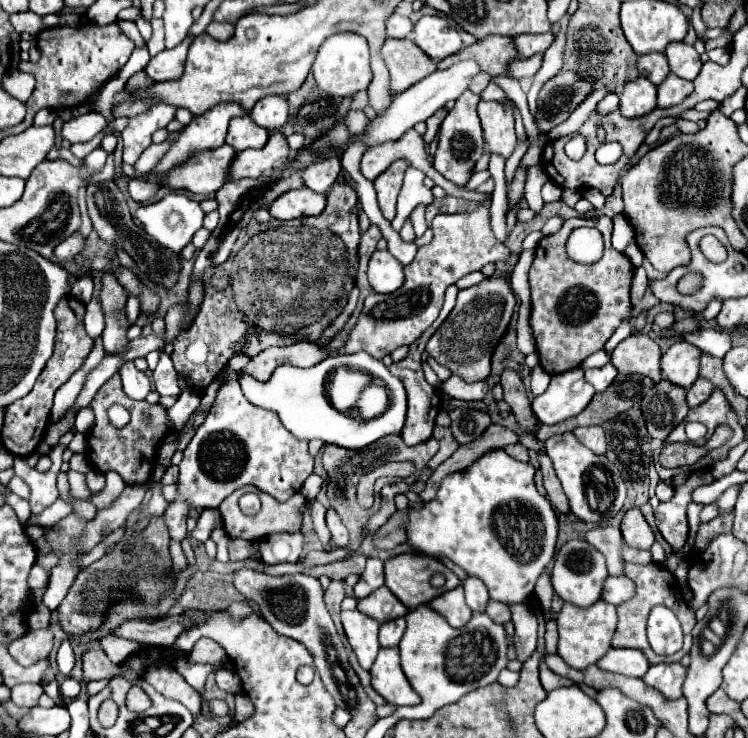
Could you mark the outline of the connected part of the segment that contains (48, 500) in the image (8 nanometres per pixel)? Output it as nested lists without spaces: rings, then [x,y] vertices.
[[[62,442],[52,446],[52,450],[50,450],[52,466],[50,466],[48,472],[36,472],[34,468],[28,466],[26,458],[14,458],[14,472],[16,472],[16,476],[20,476],[30,486],[30,490],[32,490],[32,496],[30,496],[32,514],[40,514],[46,506],[50,506],[52,502],[58,500],[56,474],[60,470],[62,452],[64,450],[66,450],[66,446]]]

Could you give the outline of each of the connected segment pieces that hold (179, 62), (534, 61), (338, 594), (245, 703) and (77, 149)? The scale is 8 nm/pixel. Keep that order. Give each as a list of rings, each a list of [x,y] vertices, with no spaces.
[[[186,36],[184,42],[180,42],[176,48],[164,50],[158,56],[154,56],[150,60],[150,64],[146,66],[146,74],[156,80],[156,82],[164,82],[164,80],[176,80],[182,78],[184,72],[184,62],[186,62],[186,52],[192,44],[194,36]]]
[[[540,54],[532,56],[528,60],[512,60],[508,64],[508,68],[506,68],[506,76],[510,76],[510,78],[528,78],[528,76],[534,76],[538,72],[540,64],[542,64],[542,56]]]
[[[332,580],[328,590],[324,592],[324,602],[328,606],[328,612],[332,614],[332,620],[334,620],[336,628],[338,628],[338,632],[342,632],[342,626],[340,626],[340,602],[342,602],[342,598],[344,598],[342,584],[338,580]]]
[[[240,692],[240,694],[236,694],[234,718],[236,718],[238,722],[242,722],[242,720],[244,720],[244,718],[248,718],[248,716],[252,716],[252,700],[250,700],[244,692]]]
[[[100,134],[98,136],[94,136],[90,142],[86,142],[86,144],[72,144],[70,146],[70,152],[76,156],[76,158],[84,158],[88,152],[92,152],[96,146],[100,146]]]

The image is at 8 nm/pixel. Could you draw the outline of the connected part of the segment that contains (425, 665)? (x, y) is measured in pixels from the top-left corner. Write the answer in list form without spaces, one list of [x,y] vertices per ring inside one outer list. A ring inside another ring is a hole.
[[[418,606],[416,610],[406,614],[406,622],[408,628],[404,632],[404,638],[400,640],[398,648],[400,648],[400,658],[402,658],[402,670],[406,674],[406,678],[416,692],[420,692],[422,702],[418,706],[410,706],[410,708],[398,708],[396,710],[396,718],[410,718],[410,720],[418,720],[418,718],[430,718],[438,708],[452,704],[456,700],[460,700],[464,694],[480,688],[480,686],[488,686],[492,682],[496,682],[498,672],[508,664],[508,638],[504,632],[504,626],[492,622],[486,614],[474,612],[470,622],[464,628],[452,628],[444,616],[436,614],[432,608],[428,606]]]

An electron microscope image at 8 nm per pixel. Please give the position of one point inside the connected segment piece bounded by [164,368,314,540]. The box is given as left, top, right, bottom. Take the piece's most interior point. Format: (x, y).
(238, 444)

